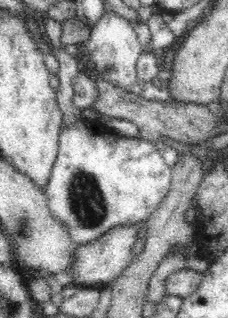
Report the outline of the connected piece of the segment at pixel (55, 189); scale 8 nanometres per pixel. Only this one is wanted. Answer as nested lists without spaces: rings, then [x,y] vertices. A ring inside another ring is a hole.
[[[80,118],[73,125],[62,127],[57,160],[43,190],[54,219],[64,225],[76,245],[87,245],[109,229],[146,221],[167,196],[172,181],[171,167],[151,141],[119,135],[105,139],[99,136],[98,126],[97,121]]]

